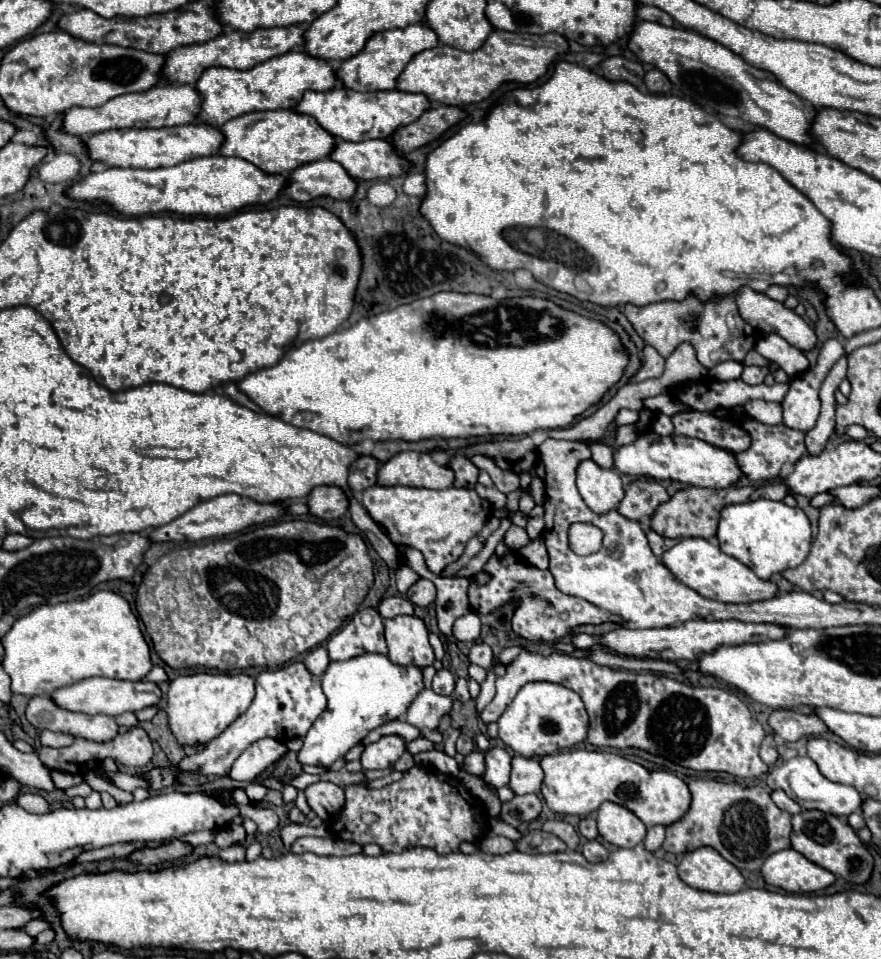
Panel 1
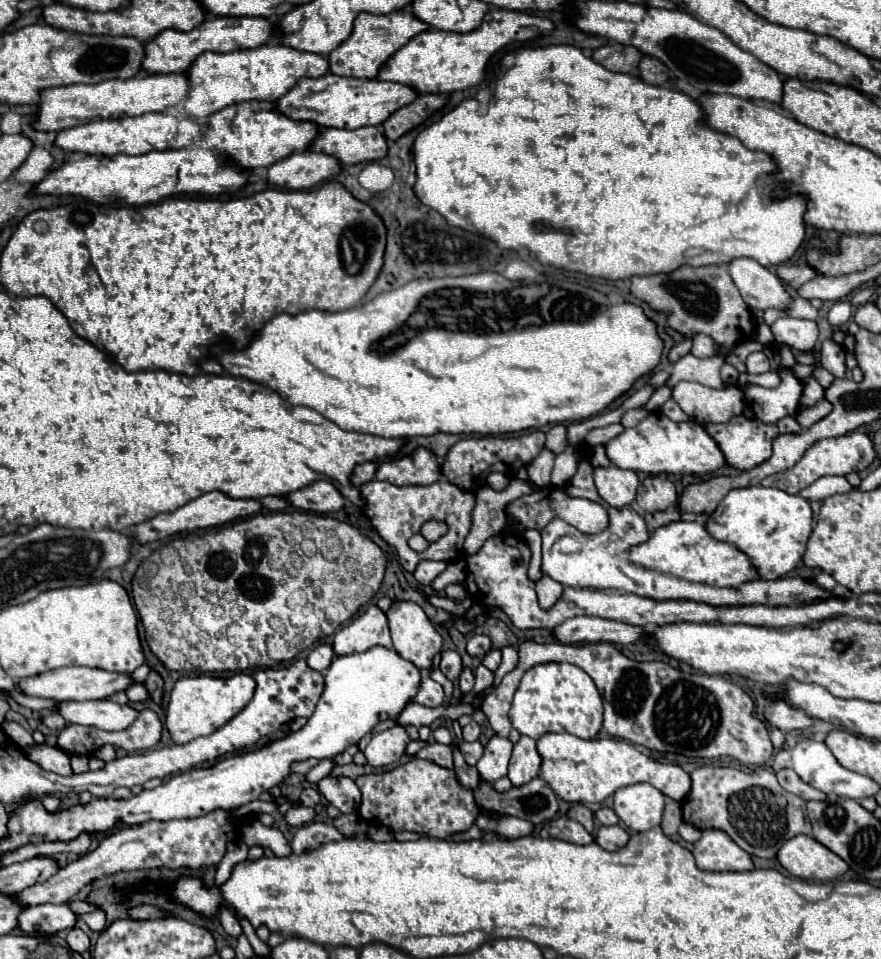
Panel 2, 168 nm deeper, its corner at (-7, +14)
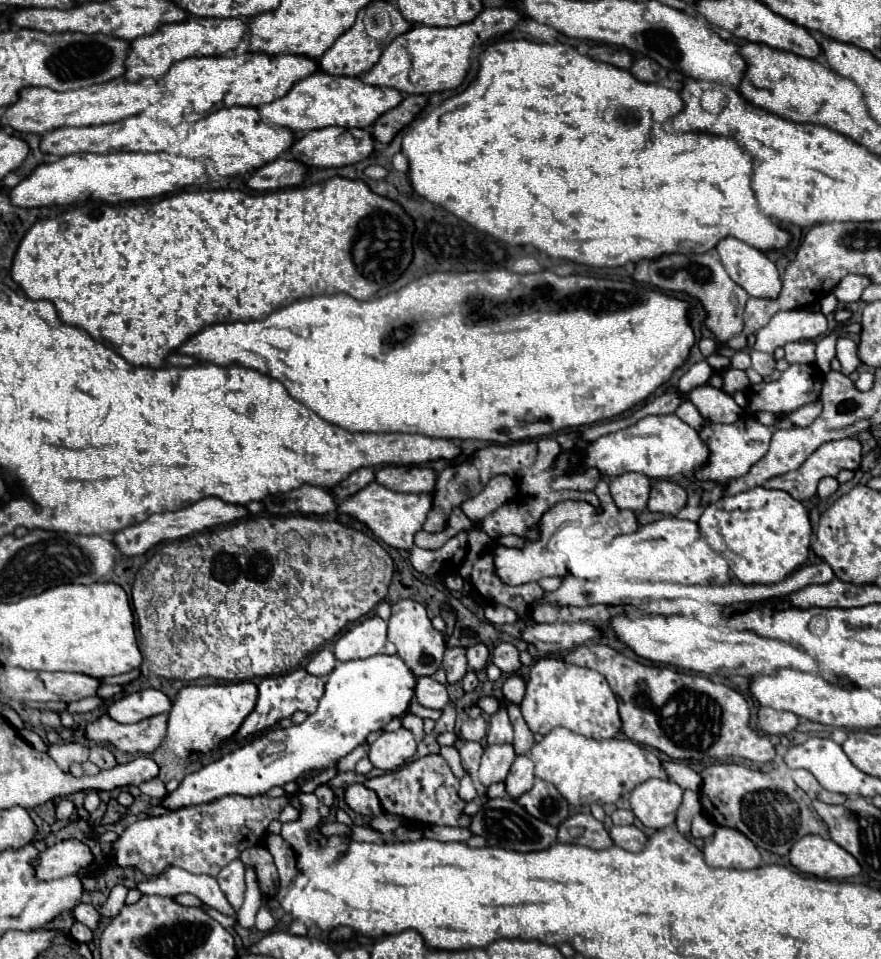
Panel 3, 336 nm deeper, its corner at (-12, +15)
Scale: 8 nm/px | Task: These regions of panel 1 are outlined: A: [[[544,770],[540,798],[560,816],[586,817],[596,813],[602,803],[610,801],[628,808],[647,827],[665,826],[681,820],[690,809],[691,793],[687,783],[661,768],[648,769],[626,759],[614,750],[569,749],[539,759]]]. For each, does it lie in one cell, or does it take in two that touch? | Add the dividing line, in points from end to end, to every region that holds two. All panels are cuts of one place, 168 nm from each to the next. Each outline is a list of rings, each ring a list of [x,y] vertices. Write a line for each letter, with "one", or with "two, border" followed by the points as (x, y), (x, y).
A: one

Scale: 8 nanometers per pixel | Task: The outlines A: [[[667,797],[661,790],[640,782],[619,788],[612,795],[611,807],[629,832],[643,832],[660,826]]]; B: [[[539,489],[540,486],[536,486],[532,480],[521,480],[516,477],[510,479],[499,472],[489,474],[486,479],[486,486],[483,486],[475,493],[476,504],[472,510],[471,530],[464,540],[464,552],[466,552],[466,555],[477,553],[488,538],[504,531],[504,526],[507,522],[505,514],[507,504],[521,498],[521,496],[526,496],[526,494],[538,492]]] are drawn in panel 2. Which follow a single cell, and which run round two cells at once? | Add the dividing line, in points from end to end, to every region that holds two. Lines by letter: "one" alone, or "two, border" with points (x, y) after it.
A: one
B: two, border (510, 479), (507, 485), (500, 491), (496, 491), (488, 485), (486, 486)

